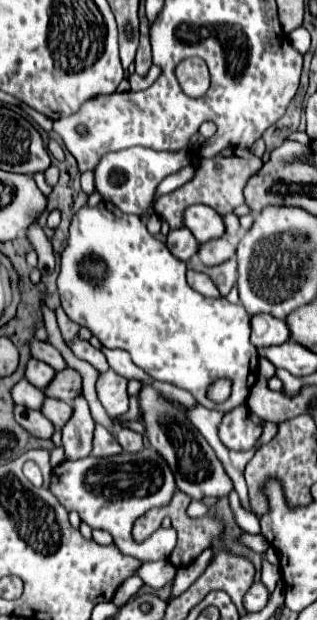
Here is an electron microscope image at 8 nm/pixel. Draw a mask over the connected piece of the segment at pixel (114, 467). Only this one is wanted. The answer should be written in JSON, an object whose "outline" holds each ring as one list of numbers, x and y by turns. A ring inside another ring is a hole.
{"outline":[[145,448,137,454,123,452,109,458,87,456,73,462,65,460,63,464,55,466,51,476,51,492,67,512,77,512,79,518,93,530,107,530,123,554,141,562,165,560,177,544,177,534,163,532,163,528,153,532,143,542,135,542,131,534,135,520,147,510,167,504,175,488,175,478,169,466,153,448]]}

